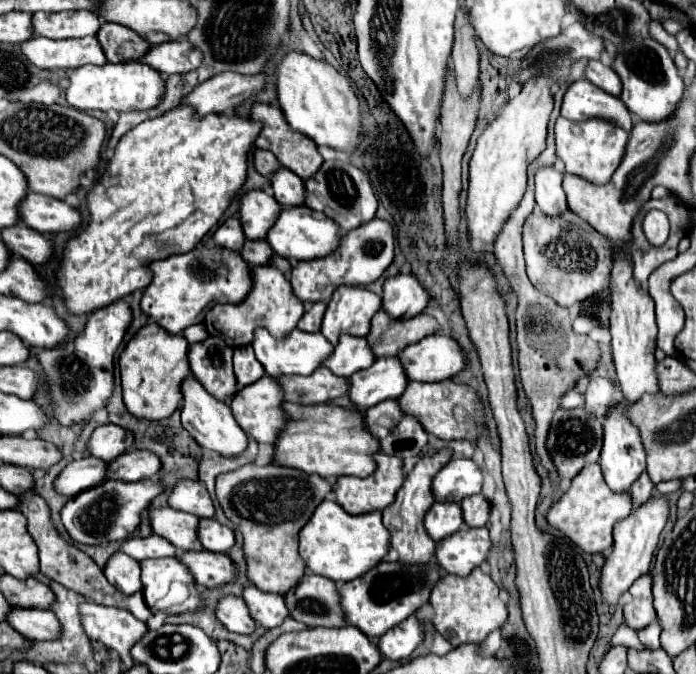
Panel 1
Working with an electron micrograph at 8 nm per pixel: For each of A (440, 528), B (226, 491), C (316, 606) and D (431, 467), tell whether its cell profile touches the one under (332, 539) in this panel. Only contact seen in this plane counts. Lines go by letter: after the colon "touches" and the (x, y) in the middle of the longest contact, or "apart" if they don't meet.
A: apart
B: touches (301, 528)
C: touches (322, 576)
D: touches (386, 529)

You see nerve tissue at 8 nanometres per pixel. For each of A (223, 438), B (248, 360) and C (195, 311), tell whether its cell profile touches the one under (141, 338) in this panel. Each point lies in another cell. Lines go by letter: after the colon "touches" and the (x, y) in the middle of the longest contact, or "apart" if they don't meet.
A: touches (180, 391)
B: apart
C: touches (164, 328)

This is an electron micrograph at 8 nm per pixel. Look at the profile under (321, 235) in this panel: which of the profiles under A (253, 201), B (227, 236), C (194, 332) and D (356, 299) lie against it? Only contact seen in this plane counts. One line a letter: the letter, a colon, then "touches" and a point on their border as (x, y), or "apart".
A: touches (273, 222)
B: apart
C: apart
D: apart

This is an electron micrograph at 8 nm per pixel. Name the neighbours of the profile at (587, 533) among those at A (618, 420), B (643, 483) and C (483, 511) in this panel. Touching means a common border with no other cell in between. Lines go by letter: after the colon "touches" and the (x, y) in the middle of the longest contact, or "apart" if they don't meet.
A: touches (606, 483)
B: touches (631, 500)
C: apart

